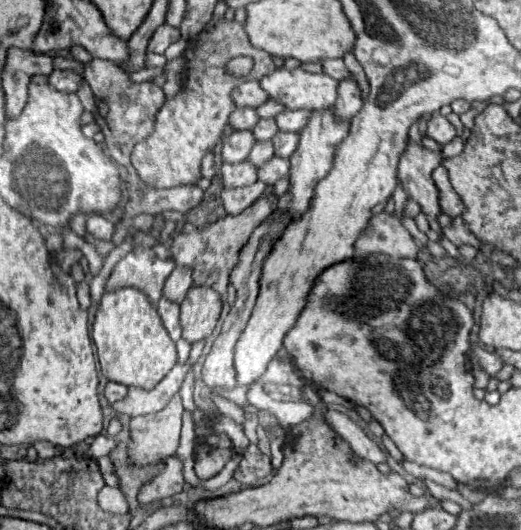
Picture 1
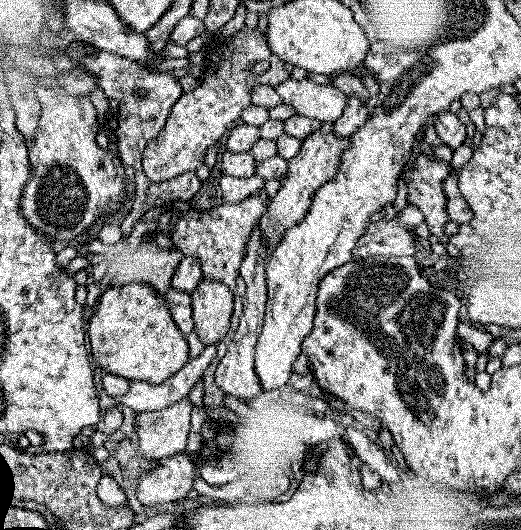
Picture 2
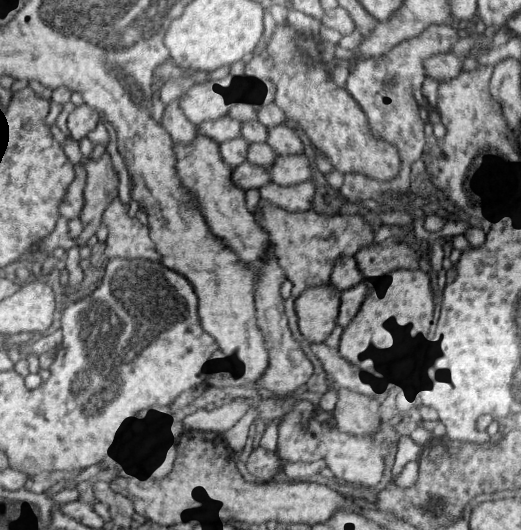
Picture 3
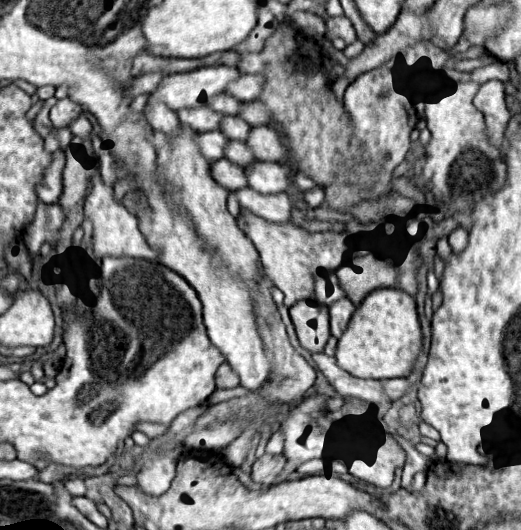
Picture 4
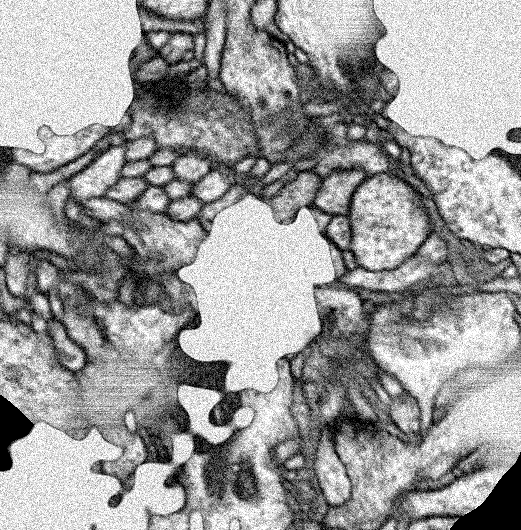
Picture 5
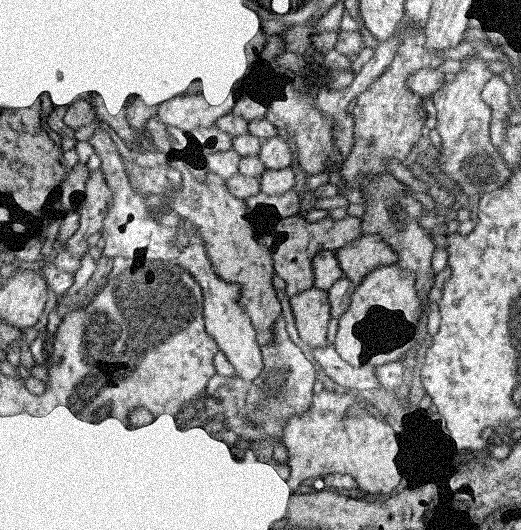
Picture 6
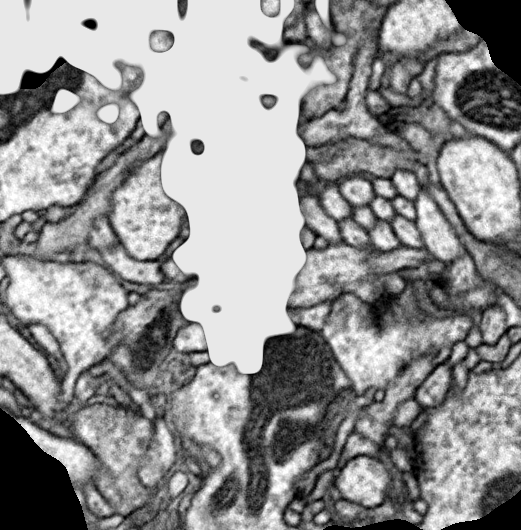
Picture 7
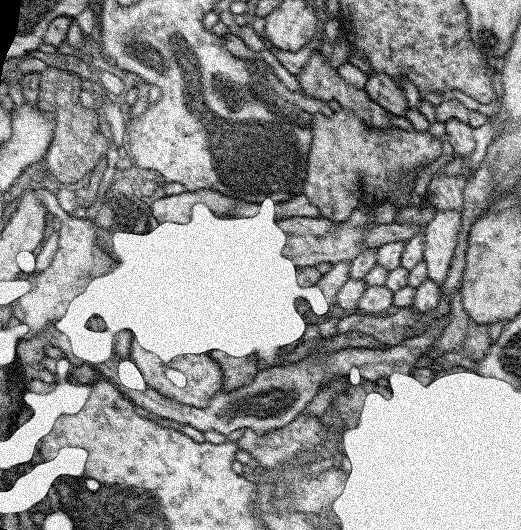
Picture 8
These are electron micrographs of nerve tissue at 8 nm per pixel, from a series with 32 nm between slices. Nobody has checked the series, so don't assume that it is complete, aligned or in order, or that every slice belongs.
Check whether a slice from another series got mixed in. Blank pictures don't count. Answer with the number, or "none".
none

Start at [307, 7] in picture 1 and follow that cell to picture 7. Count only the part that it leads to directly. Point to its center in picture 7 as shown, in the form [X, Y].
[480, 179]

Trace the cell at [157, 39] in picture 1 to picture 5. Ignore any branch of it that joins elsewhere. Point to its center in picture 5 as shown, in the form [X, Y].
[177, 45]

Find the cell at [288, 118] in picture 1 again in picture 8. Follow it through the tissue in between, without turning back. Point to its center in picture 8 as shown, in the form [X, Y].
[413, 252]

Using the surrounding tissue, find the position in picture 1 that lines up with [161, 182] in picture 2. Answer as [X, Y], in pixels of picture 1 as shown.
[157, 190]

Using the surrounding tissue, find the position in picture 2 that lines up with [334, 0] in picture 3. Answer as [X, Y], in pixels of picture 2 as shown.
[195, 9]

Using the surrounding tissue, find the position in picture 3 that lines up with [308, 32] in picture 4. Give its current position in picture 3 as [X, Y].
[304, 32]

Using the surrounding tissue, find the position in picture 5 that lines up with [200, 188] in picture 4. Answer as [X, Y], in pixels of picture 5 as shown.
[178, 235]

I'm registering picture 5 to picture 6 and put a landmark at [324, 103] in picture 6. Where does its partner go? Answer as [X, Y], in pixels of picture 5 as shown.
[197, 107]

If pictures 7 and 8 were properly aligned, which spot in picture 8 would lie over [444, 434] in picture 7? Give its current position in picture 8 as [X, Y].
[377, 43]

